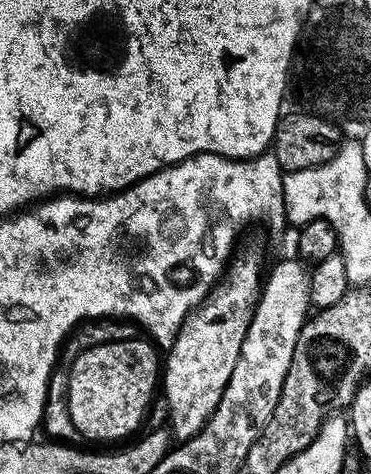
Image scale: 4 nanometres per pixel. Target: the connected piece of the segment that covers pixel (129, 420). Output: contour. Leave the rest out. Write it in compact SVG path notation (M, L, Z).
M150 340L110 341L97 347L89 347L75 357L67 370L67 406L73 427L77 427L80 438L91 441L115 441L118 437L130 438L135 428L147 413L151 396L157 393L161 381L161 357Z

